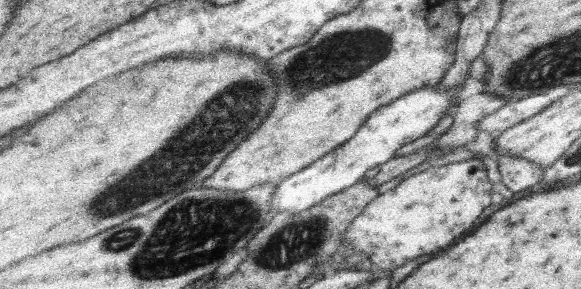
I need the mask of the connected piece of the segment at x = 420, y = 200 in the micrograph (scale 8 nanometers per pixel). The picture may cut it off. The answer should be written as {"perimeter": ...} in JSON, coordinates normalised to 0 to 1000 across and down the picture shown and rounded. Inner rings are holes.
{"perimeter":[[[823,543],[793,564],[740,574],[735,588],[692,619],[680,651],[639,696],[594,806],[590,848],[604,848],[609,875],[616,869],[630,875],[645,931],[675,938],[723,882],[737,882],[761,855],[778,851],[788,820],[806,813],[806,799],[816,792],[823,751],[833,737],[833,723],[845,716],[847,654],[850,640],[843,626],[836,574]]]}

